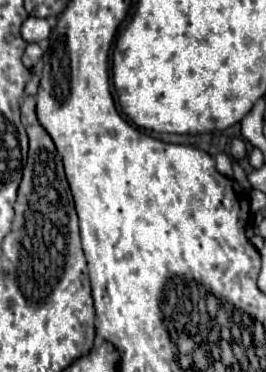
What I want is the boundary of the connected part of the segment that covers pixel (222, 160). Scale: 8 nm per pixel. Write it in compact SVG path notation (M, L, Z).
M217 154L215 160L217 160L217 170L219 170L219 174L223 174L223 176L227 176L227 178L233 178L233 170L231 170L231 160L229 160L229 156L227 156L227 154Z

